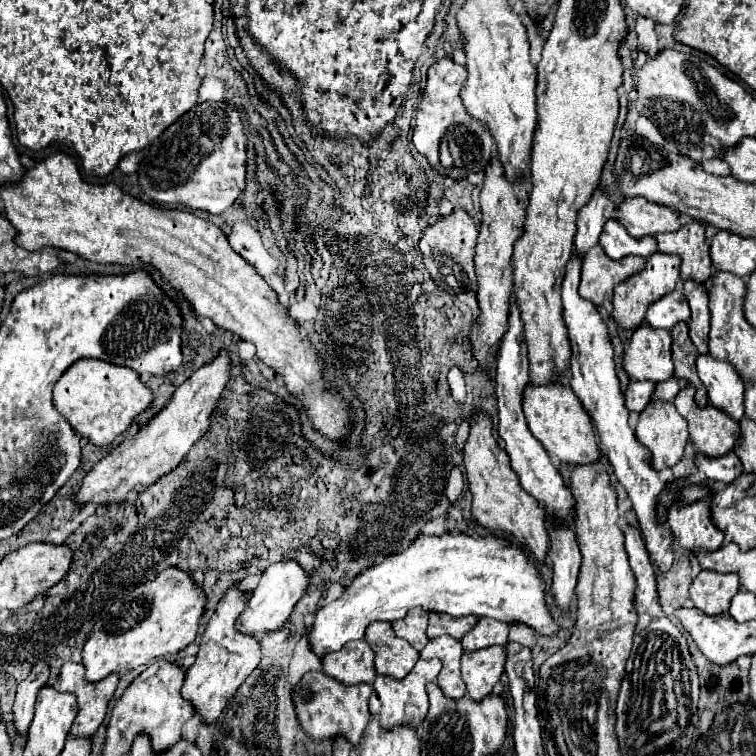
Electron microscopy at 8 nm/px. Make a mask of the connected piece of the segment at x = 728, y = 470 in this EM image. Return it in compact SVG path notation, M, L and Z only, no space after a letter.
M728 452L720 458L698 454L696 466L700 472L706 474L708 480L722 480L726 484L732 484L738 476L742 476L742 462L738 460L738 456L734 456L734 452Z

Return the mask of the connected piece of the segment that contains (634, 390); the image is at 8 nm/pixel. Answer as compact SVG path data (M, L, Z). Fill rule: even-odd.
M632 380L624 398L626 398L626 408L634 412L642 412L648 402L652 400L652 394L656 390L656 384L652 380Z

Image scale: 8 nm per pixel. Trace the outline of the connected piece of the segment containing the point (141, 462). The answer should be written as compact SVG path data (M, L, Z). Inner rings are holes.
M224 348L214 360L198 368L184 384L178 386L166 406L148 424L140 426L134 436L124 438L104 460L100 460L88 472L76 494L76 500L80 504L122 502L132 496L136 486L150 486L160 476L174 470L190 452L192 444L206 434L210 426L210 416L218 406L226 384L230 382L230 368L230 352Z

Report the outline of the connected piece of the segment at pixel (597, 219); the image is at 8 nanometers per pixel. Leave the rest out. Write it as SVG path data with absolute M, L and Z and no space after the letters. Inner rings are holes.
M596 190L590 202L580 210L578 222L576 222L578 232L574 238L576 256L580 260L584 260L590 248L598 246L598 236L602 234L606 220L612 218L612 210L614 210L614 202L608 196L604 196L600 190Z

